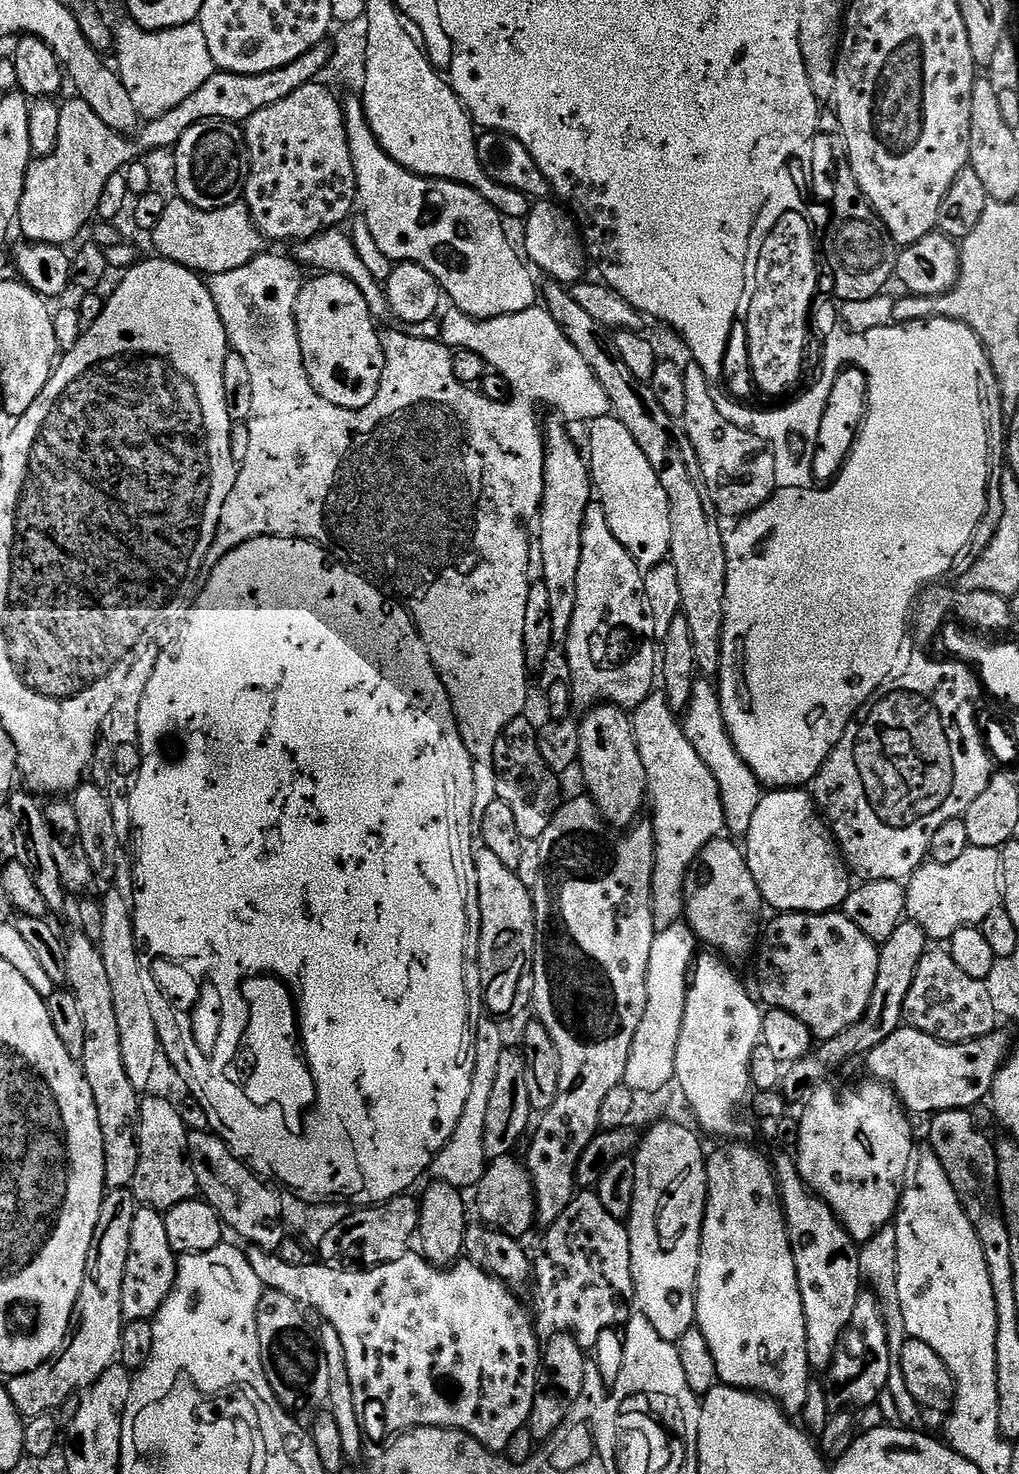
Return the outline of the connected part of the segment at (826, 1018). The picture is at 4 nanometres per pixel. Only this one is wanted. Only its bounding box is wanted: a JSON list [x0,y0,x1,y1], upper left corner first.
[756,910,880,1042]

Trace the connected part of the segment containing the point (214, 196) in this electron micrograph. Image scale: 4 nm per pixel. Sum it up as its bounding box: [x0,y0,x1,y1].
[176,120,248,210]

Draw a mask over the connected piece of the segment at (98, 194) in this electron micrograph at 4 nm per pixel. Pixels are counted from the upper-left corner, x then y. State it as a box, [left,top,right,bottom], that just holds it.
[18,98,137,246]

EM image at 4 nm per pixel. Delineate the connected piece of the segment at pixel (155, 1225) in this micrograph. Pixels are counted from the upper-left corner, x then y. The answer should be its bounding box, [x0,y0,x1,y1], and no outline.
[122,1207,178,1321]

